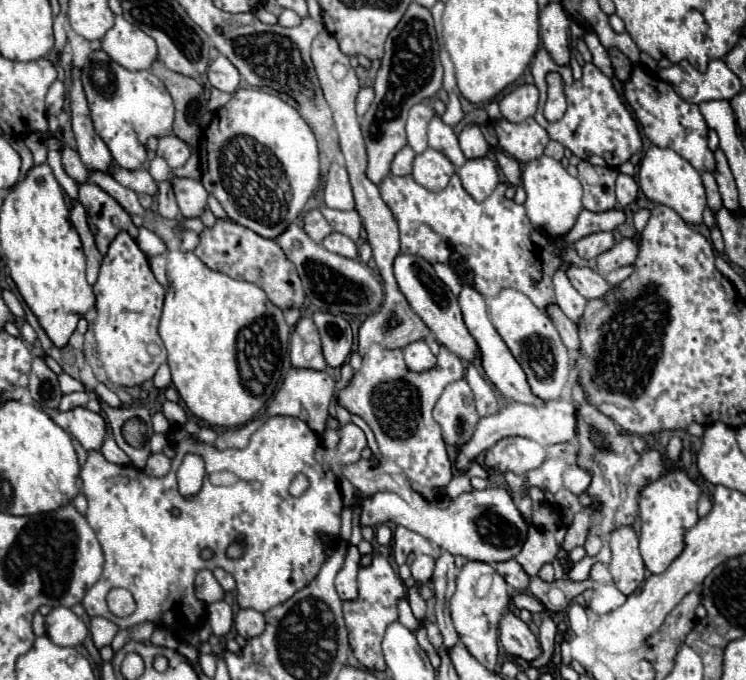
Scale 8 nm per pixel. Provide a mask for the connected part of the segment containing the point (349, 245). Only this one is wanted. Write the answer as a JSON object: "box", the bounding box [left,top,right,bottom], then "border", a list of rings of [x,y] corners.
{"box":[321,232,357,258],"border":[[[331,232],[323,242],[321,246],[333,254],[339,254],[339,256],[345,256],[345,258],[357,258],[357,246],[351,238],[339,234],[339,232]]]}

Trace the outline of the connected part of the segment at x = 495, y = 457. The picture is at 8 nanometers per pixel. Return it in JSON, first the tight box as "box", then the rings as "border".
{"box":[485,438,545,474],"border":[[[501,438],[491,450],[485,454],[485,466],[495,472],[515,472],[523,474],[533,468],[539,468],[545,460],[545,448],[529,438]]]}

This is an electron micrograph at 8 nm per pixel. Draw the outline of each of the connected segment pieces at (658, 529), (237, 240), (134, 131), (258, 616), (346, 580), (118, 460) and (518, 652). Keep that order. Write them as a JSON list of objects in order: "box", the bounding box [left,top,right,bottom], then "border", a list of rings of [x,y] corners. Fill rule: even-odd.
[{"box":[639,472,703,574],"border":[[[669,472],[667,476],[647,484],[641,490],[639,498],[639,520],[641,520],[641,536],[639,550],[643,562],[651,574],[661,574],[685,548],[685,532],[689,522],[697,522],[697,502],[703,490],[697,482],[693,482],[685,472]]]},{"box":[195,220,305,310],"border":[[[217,220],[213,228],[205,228],[199,240],[199,246],[195,248],[195,254],[217,272],[223,272],[237,280],[247,280],[257,284],[267,298],[279,306],[281,310],[287,308],[299,308],[305,300],[305,292],[299,280],[297,270],[287,270],[287,256],[277,246],[275,240],[261,238],[259,234],[231,222],[231,220]]]},{"box":[81,50,173,170],"border":[[[103,50],[91,52],[89,68],[81,76],[87,94],[95,132],[107,144],[117,166],[127,170],[141,168],[147,160],[145,142],[151,136],[169,136],[173,132],[173,100],[163,82],[149,70],[131,72],[113,62]]]},{"box":[235,610,265,638],"border":[[[239,610],[235,616],[235,628],[243,638],[259,636],[265,630],[265,616],[257,610]]]},{"box":[335,546,361,600],"border":[[[347,546],[345,552],[345,564],[339,570],[337,578],[335,578],[335,588],[341,596],[341,600],[355,600],[357,598],[357,570],[359,570],[359,560],[361,554],[357,550],[357,546]]]},{"box":[101,436,131,466],"border":[[[109,436],[109,438],[105,438],[103,440],[103,446],[101,446],[101,454],[109,460],[109,462],[113,462],[113,464],[119,464],[119,466],[127,466],[131,460],[127,458],[127,454],[117,446],[117,442]]]},{"box":[499,612,541,662],"border":[[[507,612],[503,616],[503,620],[499,624],[499,632],[501,632],[499,640],[509,654],[523,658],[525,662],[531,662],[541,656],[541,644],[537,640],[537,636],[515,614]]]}]

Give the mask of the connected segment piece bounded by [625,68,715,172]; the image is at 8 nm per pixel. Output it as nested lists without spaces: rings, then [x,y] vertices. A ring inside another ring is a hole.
[[[635,68],[631,80],[625,84],[625,98],[635,110],[637,120],[643,126],[643,132],[655,146],[671,148],[679,156],[687,158],[699,172],[715,172],[715,158],[707,146],[707,124],[699,112],[697,104],[689,104],[677,96],[677,92],[643,68]]]

